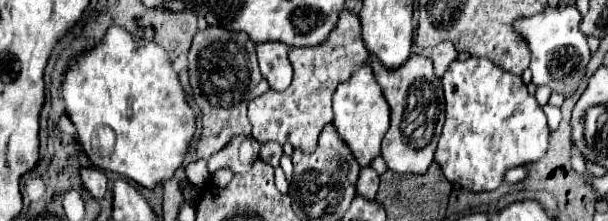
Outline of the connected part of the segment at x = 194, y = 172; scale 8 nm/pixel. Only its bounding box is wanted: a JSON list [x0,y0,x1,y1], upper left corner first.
[186,160,210,188]

